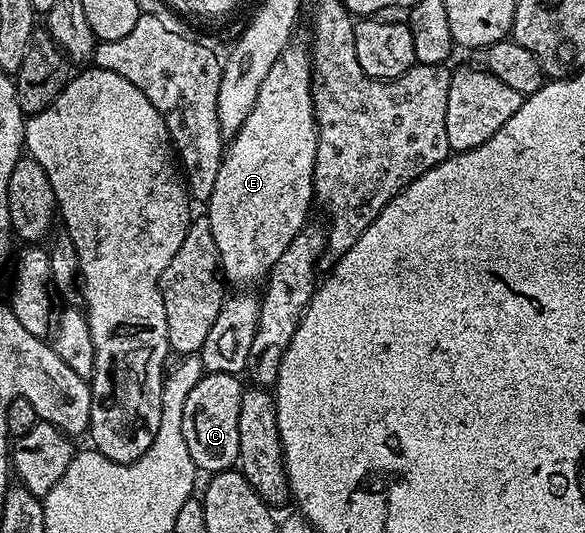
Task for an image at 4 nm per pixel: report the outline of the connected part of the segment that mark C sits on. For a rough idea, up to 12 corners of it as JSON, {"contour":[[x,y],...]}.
{"contour":[[203,372],[184,403],[195,470],[234,469],[244,382]]}

